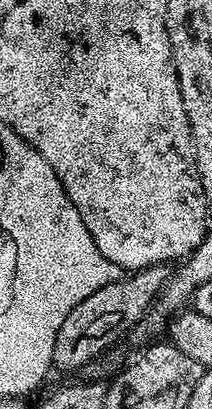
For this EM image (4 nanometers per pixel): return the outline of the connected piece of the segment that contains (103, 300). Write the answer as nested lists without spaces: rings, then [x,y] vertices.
[[[154,264],[132,271],[126,278],[109,282],[109,286],[101,286],[101,290],[89,294],[81,306],[73,306],[69,318],[65,318],[65,322],[61,322],[61,330],[57,330],[52,365],[63,372],[71,372],[74,368],[86,369],[88,364],[102,357],[106,348],[113,347],[143,315],[144,319],[152,311],[159,299],[159,291],[171,273],[172,269],[167,264]]]

